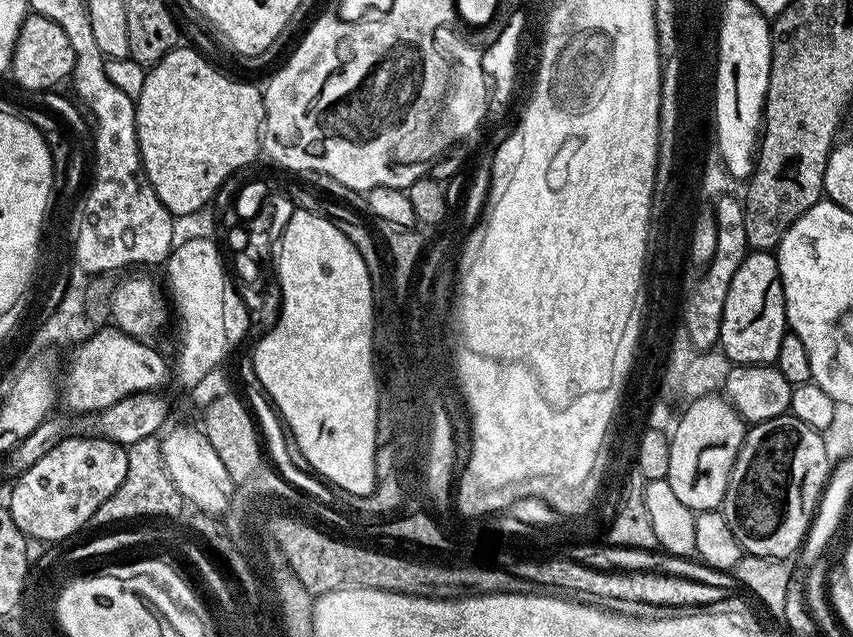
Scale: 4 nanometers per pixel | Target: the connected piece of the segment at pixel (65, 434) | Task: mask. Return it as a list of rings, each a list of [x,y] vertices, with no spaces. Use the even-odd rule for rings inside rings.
[[[130,396],[114,402],[99,414],[67,415],[53,414],[47,416],[38,426],[38,430],[34,430],[34,434],[27,436],[17,448],[12,449],[7,460],[9,459],[8,464],[13,468],[13,473],[19,474],[30,466],[34,466],[34,462],[38,462],[38,458],[42,458],[42,454],[50,454],[50,450],[54,450],[54,446],[58,446],[58,442],[68,439],[69,436],[101,436],[104,440],[112,440],[116,444],[127,446],[134,442],[142,442],[142,438],[147,436],[157,435],[155,430],[148,430],[148,422],[136,418],[138,414],[134,412],[134,404],[130,402]]]

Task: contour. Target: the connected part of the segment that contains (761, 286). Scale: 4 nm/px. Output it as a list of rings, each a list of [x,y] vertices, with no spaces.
[[[768,250],[749,251],[747,258],[738,266],[738,274],[734,274],[734,282],[730,282],[730,290],[726,294],[722,326],[720,327],[719,347],[724,348],[726,355],[737,364],[770,364],[775,365],[778,358],[778,346],[782,346],[782,338],[786,331],[784,318],[784,291],[780,281],[780,268],[776,265],[775,255]]]

